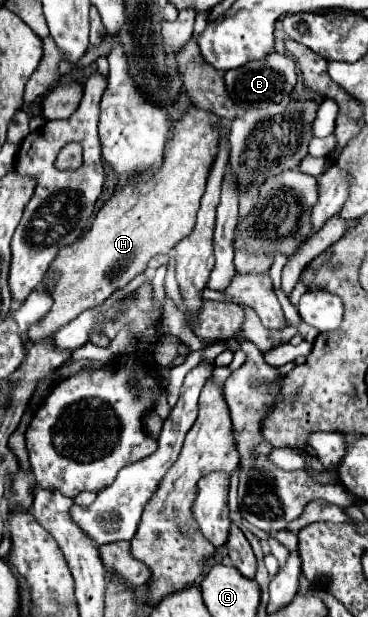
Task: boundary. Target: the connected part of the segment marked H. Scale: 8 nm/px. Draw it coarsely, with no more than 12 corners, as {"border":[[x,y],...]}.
{"border":[[189,107],[51,263],[45,339],[195,227],[221,117]]}

